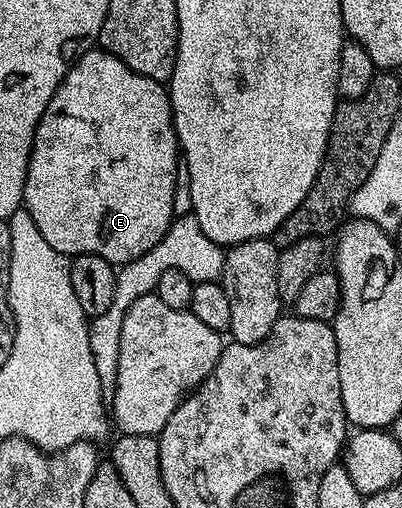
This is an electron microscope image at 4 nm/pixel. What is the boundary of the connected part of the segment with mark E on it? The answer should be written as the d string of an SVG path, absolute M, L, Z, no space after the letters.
M91 50L70 67L36 126L22 195L24 207L32 214L36 230L44 234L44 242L61 256L96 254L121 266L148 254L174 223L173 190L179 159L167 85L136 74L110 52Z

